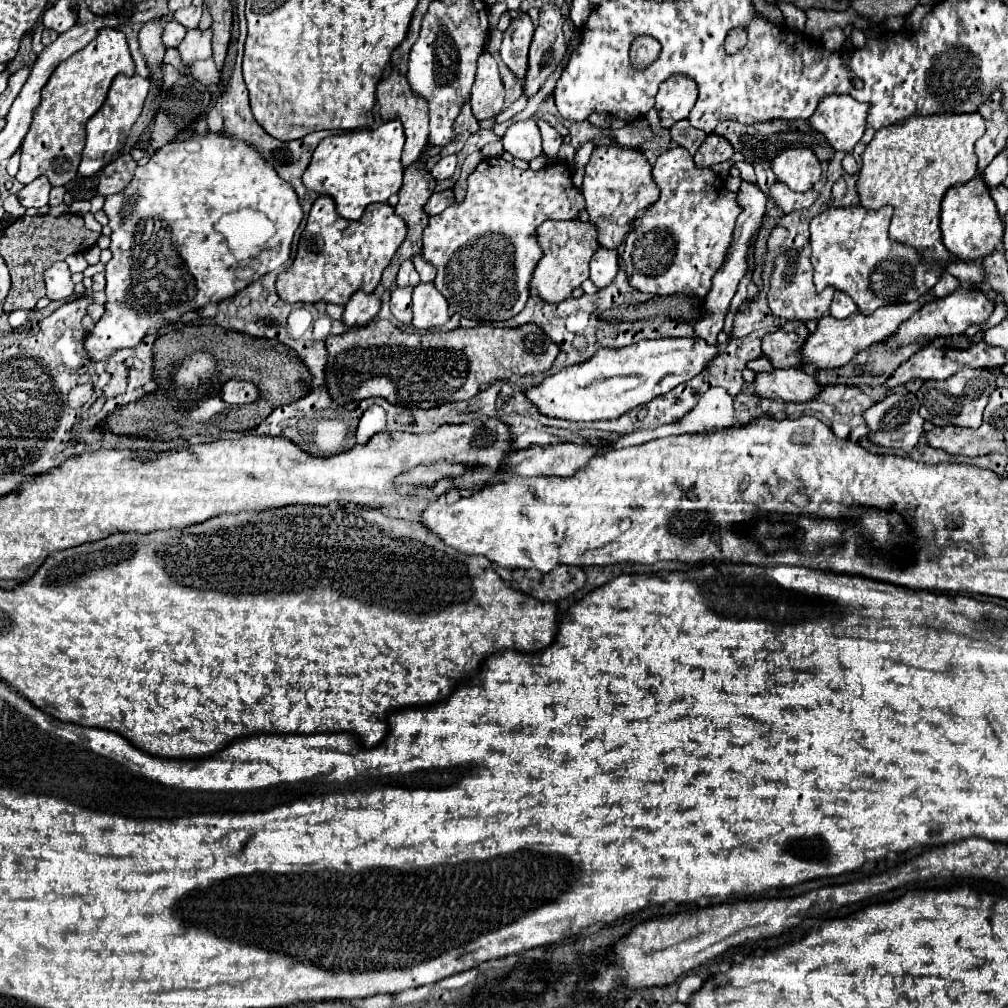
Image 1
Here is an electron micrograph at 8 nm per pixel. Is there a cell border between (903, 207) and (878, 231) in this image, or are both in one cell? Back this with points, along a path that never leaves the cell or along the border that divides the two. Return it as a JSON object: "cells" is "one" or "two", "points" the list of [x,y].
{"cells":"two","points":[[859,204],[863,205],[866,209],[873,210],[878,210],[885,206],[893,207],[889,236],[894,241],[905,243],[911,248],[917,249]]}

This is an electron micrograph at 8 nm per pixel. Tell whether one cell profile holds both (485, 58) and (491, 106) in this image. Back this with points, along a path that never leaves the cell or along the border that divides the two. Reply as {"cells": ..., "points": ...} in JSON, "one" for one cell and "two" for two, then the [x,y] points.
{"cells":"one","points":[[488,72]]}

